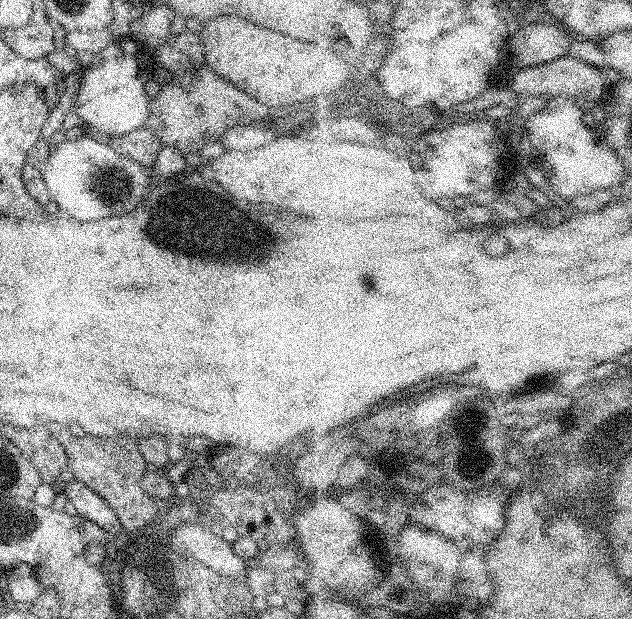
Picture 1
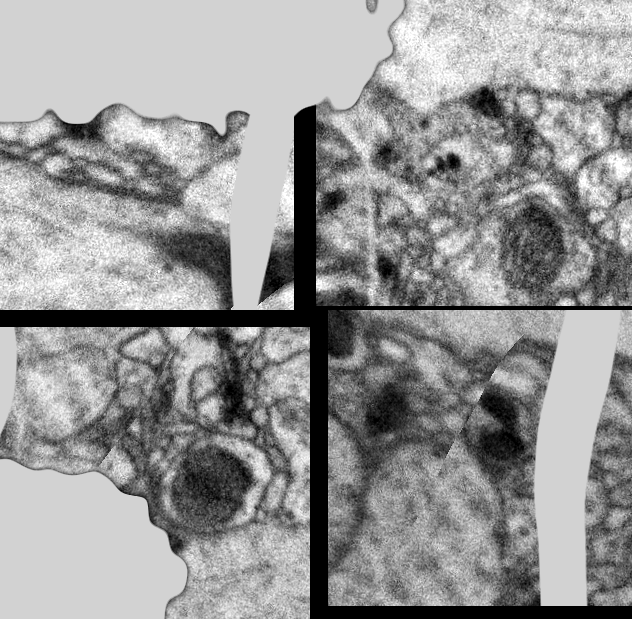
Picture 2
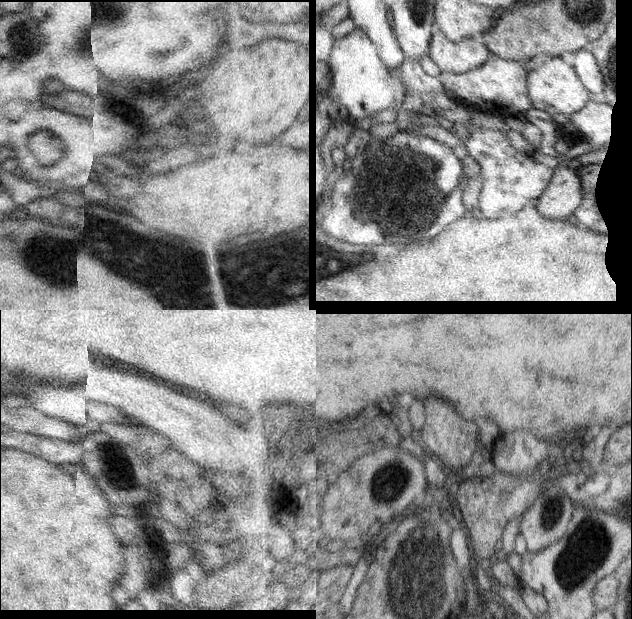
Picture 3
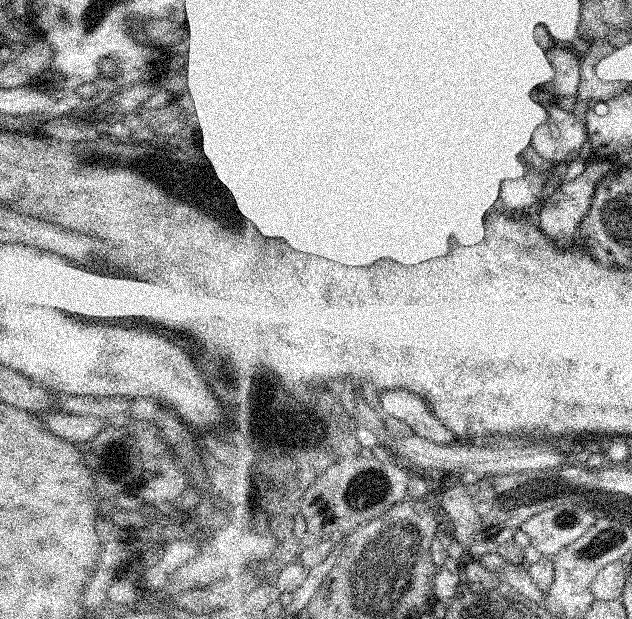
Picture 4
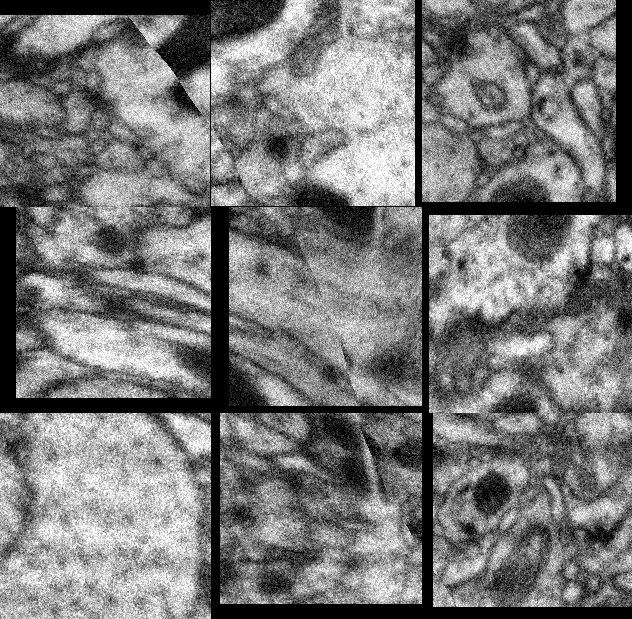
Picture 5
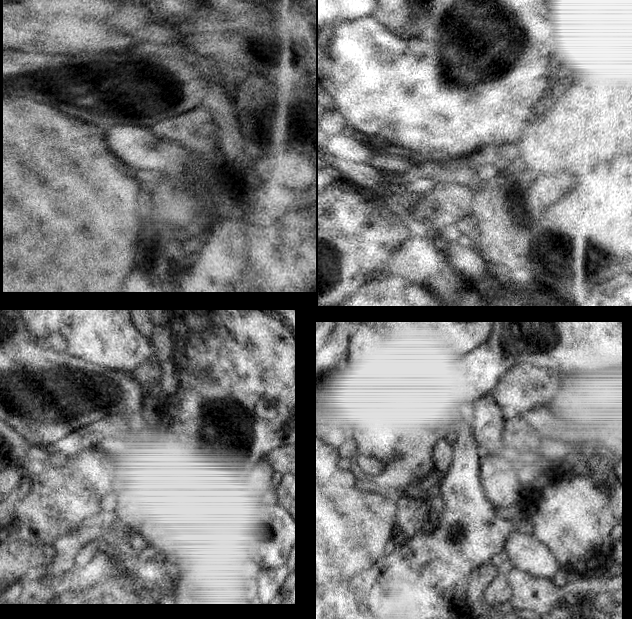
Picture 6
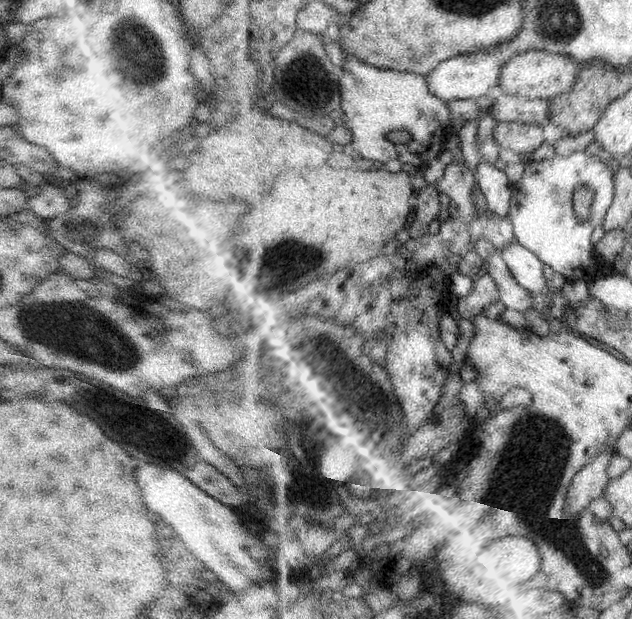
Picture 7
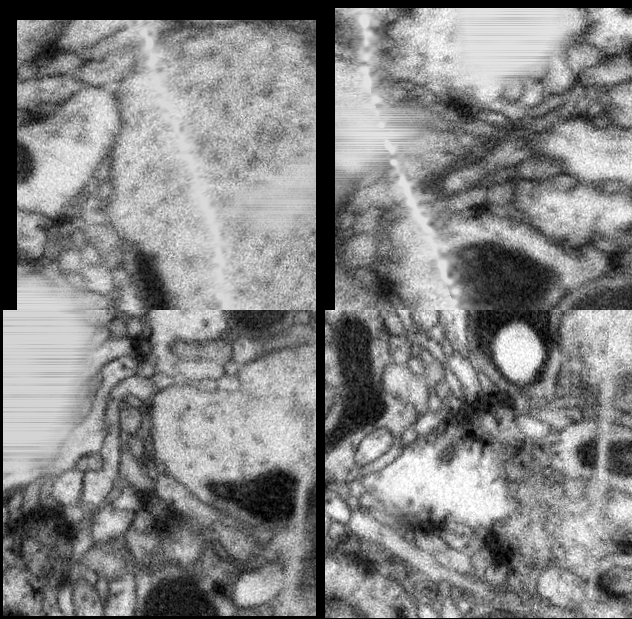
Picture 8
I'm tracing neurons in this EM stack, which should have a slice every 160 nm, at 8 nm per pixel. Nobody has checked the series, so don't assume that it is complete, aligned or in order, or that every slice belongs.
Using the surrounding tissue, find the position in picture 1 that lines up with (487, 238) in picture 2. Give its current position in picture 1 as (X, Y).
(207, 564)

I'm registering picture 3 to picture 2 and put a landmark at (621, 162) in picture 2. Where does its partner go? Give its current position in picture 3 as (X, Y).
(491, 508)

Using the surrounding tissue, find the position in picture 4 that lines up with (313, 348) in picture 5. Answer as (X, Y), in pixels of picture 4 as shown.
(180, 248)

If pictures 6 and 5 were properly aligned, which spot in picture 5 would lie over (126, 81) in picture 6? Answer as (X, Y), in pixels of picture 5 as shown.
(239, 379)

